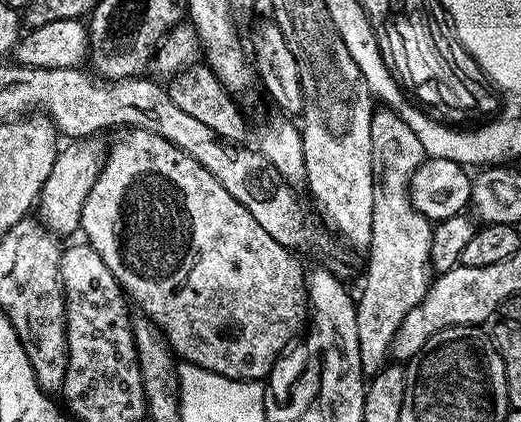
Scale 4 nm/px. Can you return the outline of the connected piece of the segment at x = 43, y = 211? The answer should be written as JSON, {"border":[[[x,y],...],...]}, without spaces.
{"border":[[[97,137],[81,138],[67,143],[68,150],[61,149],[54,160],[54,168],[50,168],[50,176],[46,176],[46,184],[38,199],[39,221],[45,229],[56,236],[77,233],[80,230],[80,216],[86,204],[86,196],[90,188],[94,188],[94,180],[104,165],[106,148]]]}

